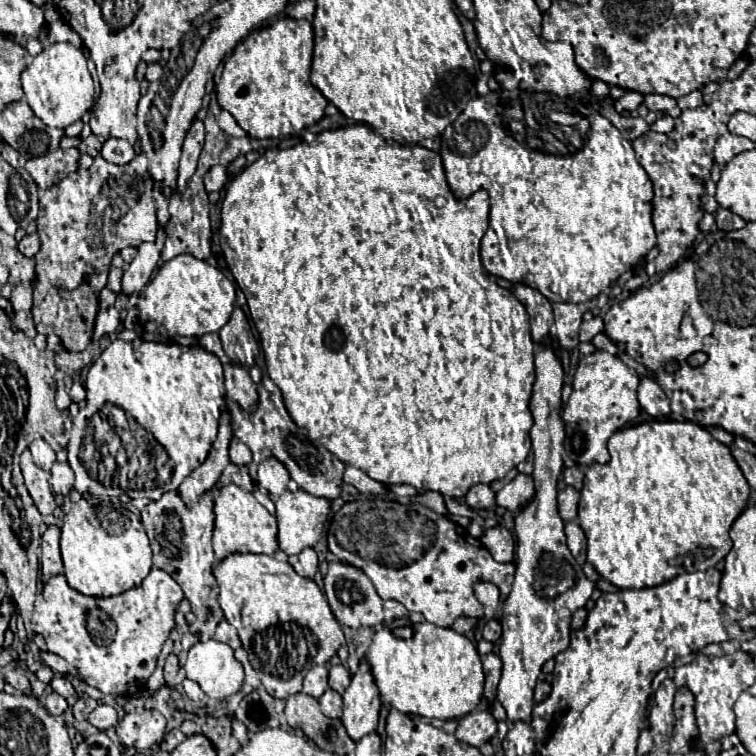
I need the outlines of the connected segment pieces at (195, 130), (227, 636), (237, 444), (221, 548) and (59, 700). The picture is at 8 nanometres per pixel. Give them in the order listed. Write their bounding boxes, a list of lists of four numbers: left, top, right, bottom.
[[178,120,204,192],[214,620,238,648],[230,438,252,468],[210,486,278,562],[44,692,68,714]]

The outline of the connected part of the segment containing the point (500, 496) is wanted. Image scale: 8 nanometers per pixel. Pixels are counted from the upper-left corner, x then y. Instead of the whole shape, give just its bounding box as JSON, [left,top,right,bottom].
[496,474,536,512]

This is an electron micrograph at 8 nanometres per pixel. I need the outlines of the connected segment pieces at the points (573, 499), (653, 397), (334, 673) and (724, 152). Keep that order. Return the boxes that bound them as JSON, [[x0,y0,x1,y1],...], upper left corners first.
[[558,486,578,522],[636,376,670,418],[328,664,350,694],[714,132,754,166]]

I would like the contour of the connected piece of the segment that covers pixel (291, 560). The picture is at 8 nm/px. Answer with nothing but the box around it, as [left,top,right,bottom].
[288,548,318,578]

